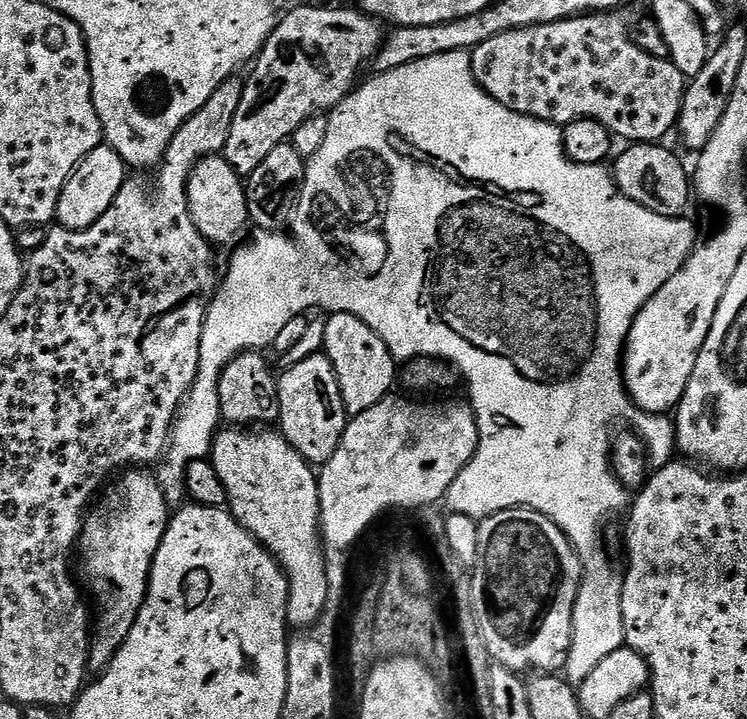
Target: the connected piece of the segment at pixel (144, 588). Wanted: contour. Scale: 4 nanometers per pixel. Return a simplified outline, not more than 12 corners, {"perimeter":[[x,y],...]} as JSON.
{"perimeter":[[148,472],[85,515],[88,666],[103,672],[142,610],[170,519]]}

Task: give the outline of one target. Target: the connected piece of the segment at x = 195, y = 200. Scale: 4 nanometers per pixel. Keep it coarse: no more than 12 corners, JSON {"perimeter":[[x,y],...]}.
{"perimeter":[[208,156],[188,179],[190,218],[209,244],[249,227],[245,181]]}

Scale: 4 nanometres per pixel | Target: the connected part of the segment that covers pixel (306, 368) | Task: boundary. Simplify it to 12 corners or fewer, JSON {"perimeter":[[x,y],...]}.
{"perimeter":[[317,354],[278,376],[278,431],[309,464],[350,419]]}

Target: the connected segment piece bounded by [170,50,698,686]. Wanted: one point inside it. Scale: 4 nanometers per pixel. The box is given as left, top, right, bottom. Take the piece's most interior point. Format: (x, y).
(457, 229)

